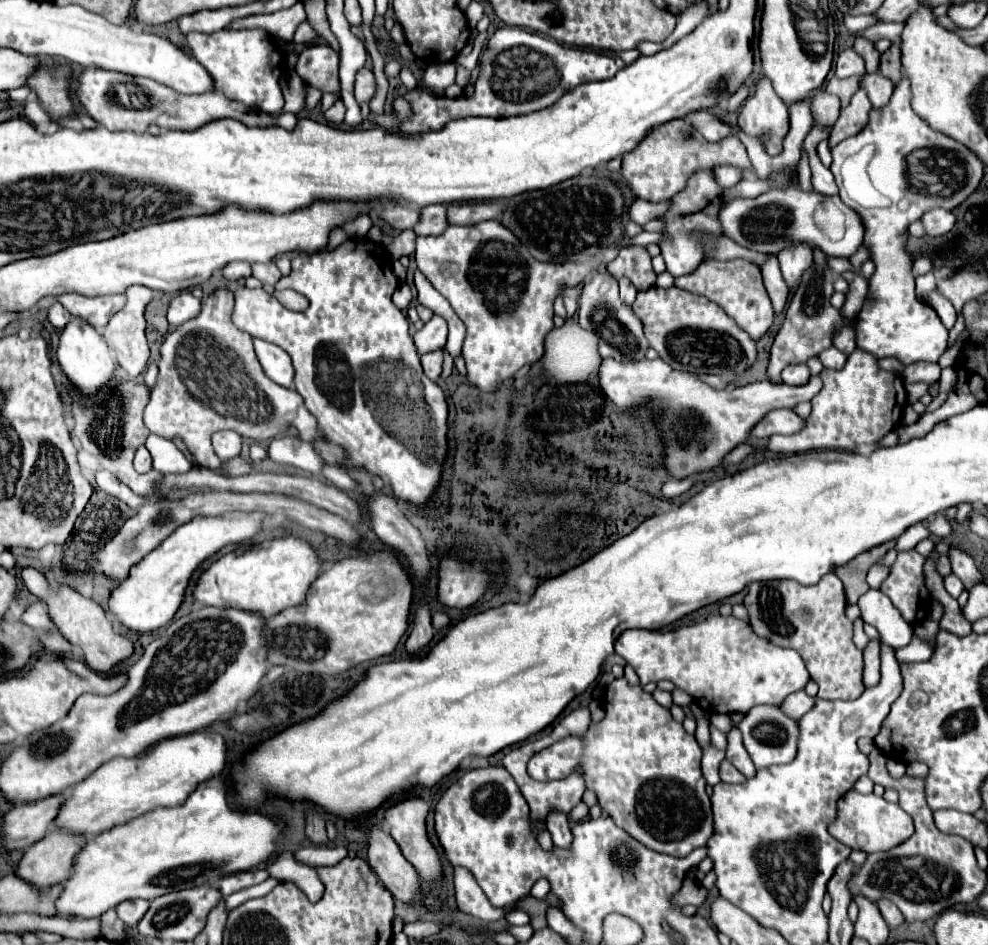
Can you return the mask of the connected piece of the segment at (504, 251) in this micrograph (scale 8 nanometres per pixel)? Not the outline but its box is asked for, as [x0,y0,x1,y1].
[416,220,596,392]

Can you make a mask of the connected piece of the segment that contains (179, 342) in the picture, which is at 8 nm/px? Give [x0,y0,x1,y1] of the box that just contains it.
[144,288,346,470]

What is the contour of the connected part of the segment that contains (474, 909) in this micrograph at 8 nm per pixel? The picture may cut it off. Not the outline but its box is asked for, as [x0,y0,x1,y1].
[454,868,516,922]

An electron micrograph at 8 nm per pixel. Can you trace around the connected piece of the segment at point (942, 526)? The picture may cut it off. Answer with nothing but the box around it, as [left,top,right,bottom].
[926,514,952,538]

